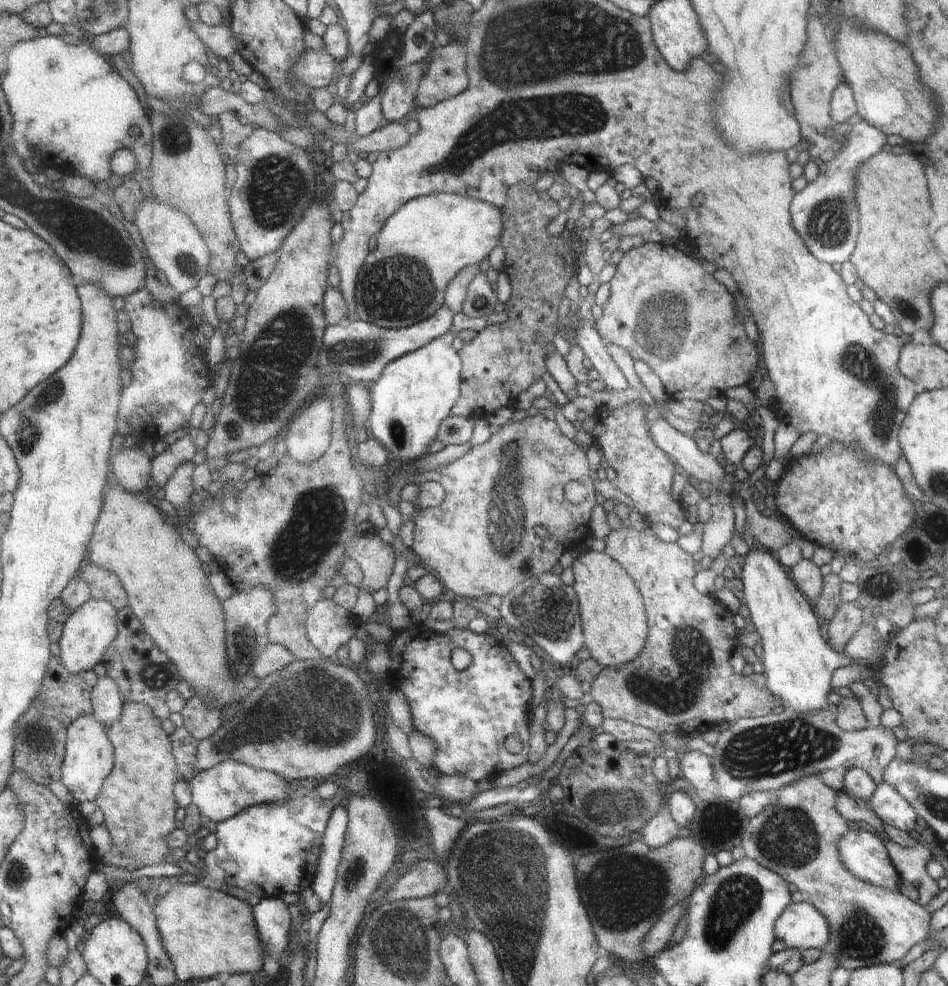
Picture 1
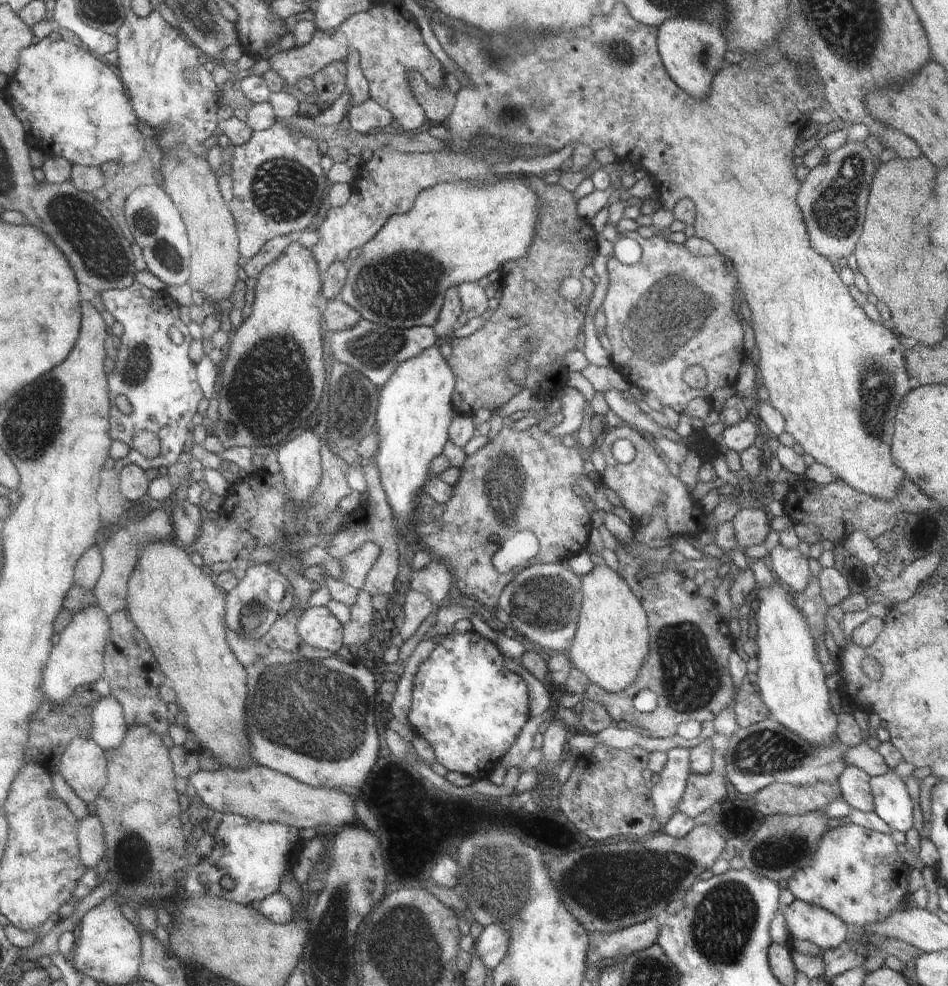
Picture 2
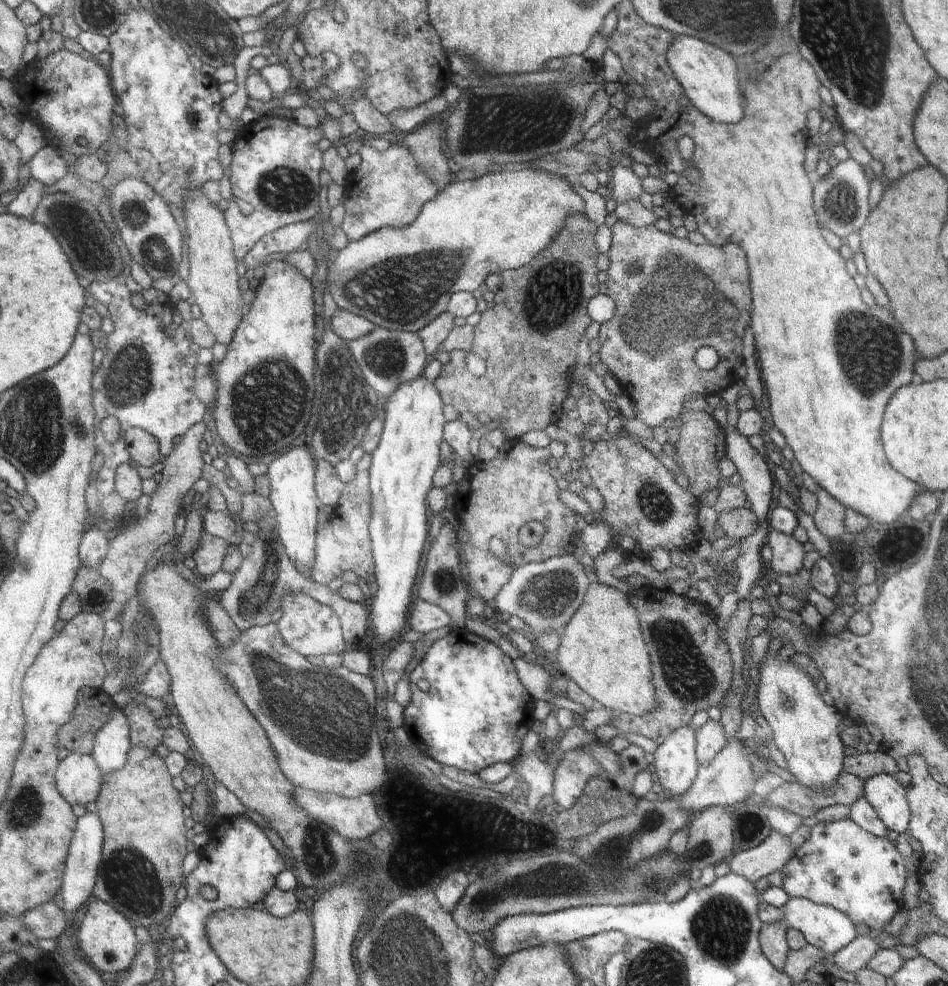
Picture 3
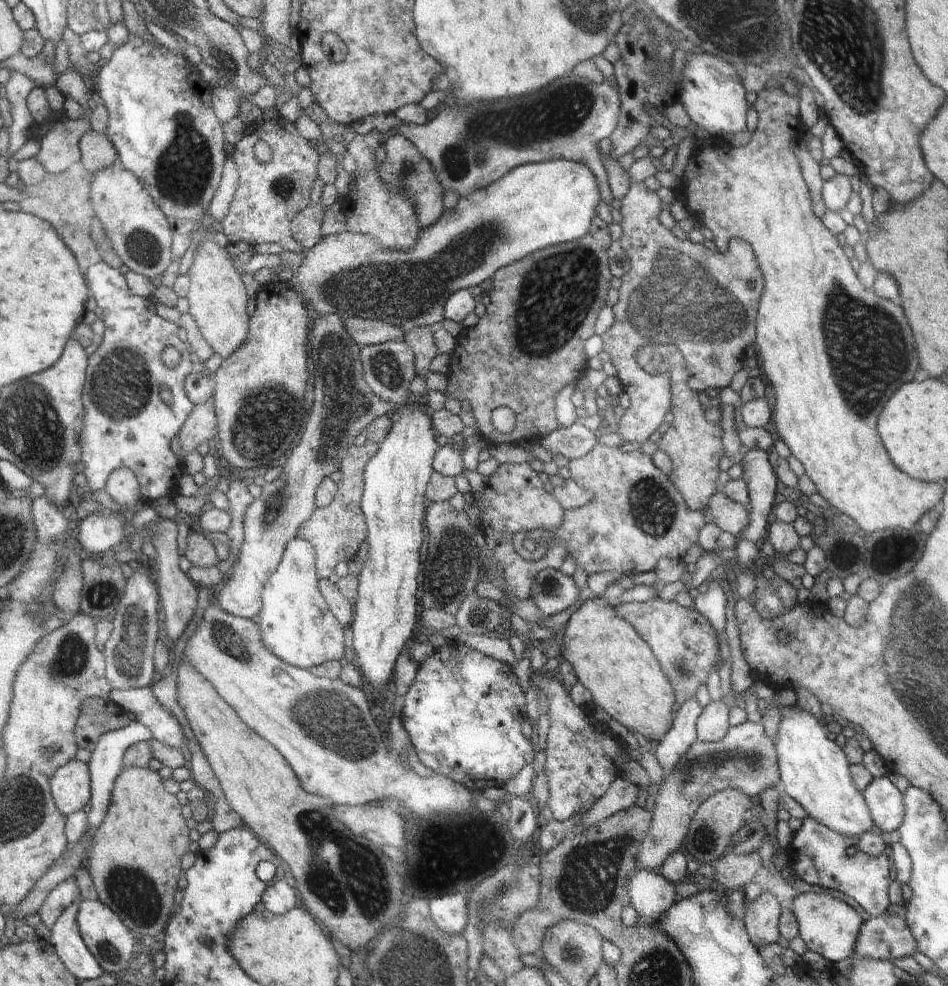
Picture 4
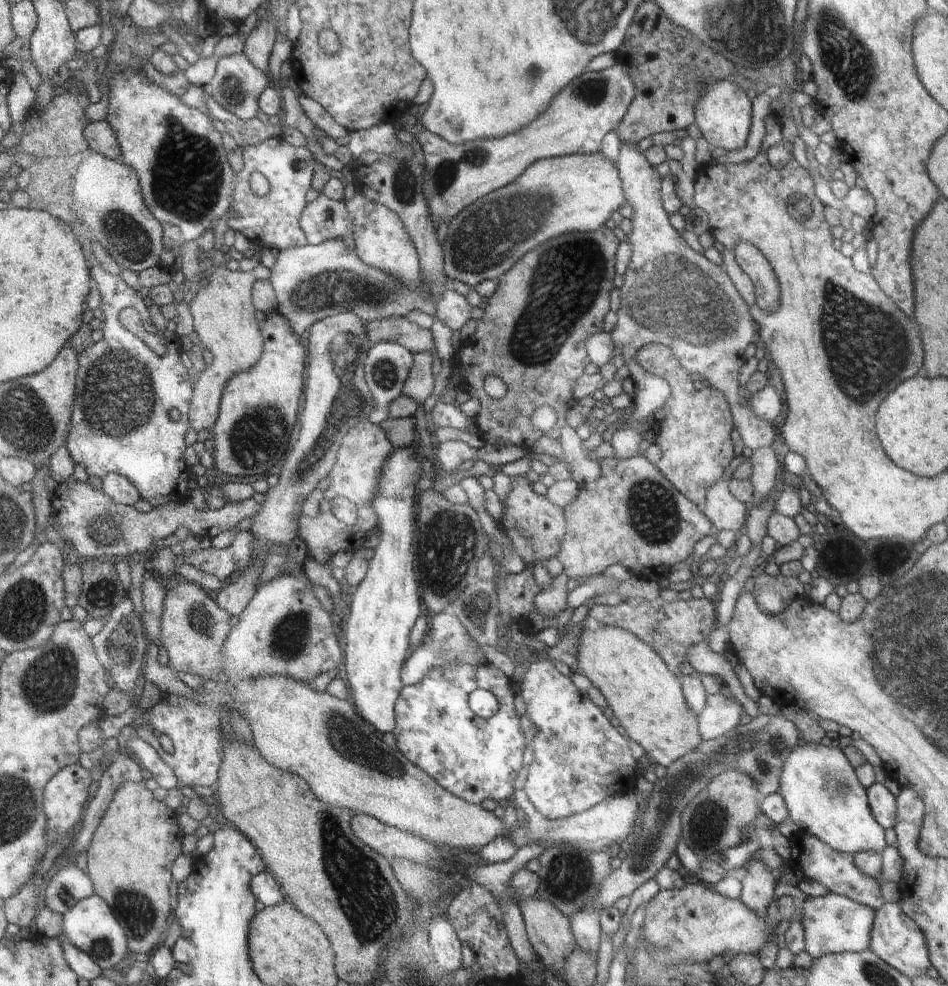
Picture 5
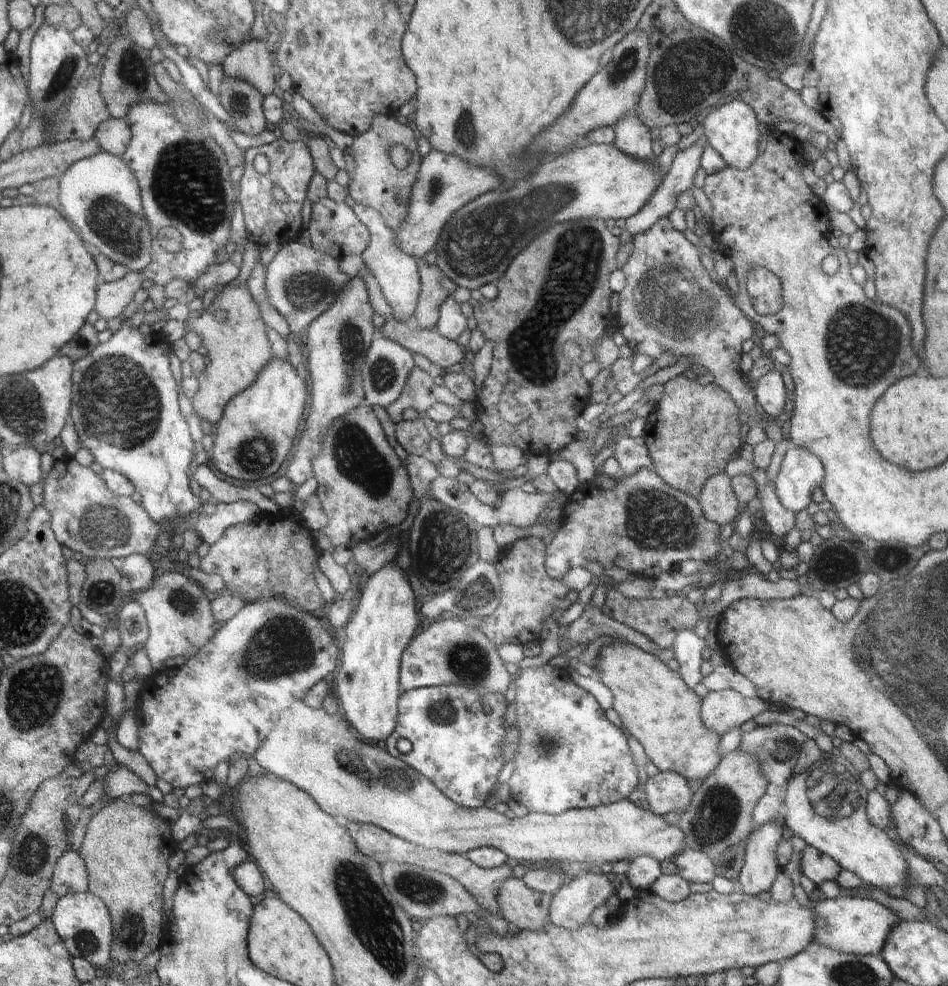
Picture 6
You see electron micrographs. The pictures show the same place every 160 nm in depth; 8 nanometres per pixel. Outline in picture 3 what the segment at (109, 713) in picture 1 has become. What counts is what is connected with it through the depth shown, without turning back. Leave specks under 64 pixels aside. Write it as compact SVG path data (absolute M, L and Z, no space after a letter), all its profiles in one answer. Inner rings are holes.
M116 707L109 721L95 734L92 756L98 762L102 778L126 764L128 751L132 747L129 732L128 719L123 710Z

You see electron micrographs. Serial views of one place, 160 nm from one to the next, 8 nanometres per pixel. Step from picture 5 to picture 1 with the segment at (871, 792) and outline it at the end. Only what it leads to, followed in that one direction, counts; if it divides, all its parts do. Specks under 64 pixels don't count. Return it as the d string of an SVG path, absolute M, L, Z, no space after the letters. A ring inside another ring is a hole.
M884 780L876 785L868 808L875 812L882 823L892 825L901 831L910 832L916 826L917 814L914 809Z

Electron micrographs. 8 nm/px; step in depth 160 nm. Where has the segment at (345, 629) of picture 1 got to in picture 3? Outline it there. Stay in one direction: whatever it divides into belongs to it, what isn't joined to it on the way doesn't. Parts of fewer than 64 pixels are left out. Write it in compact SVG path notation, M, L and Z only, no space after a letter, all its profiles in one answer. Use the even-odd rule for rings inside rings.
M307 593L288 595L281 603L280 612L275 621L282 638L302 656L318 656L319 654L339 654L344 652L342 628L338 616L328 606L316 602Z

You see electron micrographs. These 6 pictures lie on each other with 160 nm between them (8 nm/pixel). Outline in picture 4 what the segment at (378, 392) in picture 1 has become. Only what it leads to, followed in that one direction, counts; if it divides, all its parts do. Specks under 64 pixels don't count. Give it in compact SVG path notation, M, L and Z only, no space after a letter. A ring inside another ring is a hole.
M406 403L402 405L392 417L393 425L391 426L391 431L387 434L387 437L379 444L380 448L377 453L369 460L368 464L365 466L364 474L364 496L361 497L361 509L364 511L365 515L365 526L368 528L368 546L369 552L366 555L366 560L357 577L359 580L357 586L357 598L354 601L354 620L352 621L352 634L353 634L353 646L356 654L358 656L357 666L364 676L373 685L376 684L388 684L392 680L392 670L394 670L394 665L396 664L398 654L400 650L404 648L406 640L412 640L414 634L414 628L416 628L416 622L418 622L418 614L416 614L416 592L418 592L419 584L416 584L416 578L418 578L418 558L420 558L420 546L422 546L422 520L424 520L424 490L431 479L432 474L432 460L438 452L440 446L436 444L434 440L434 422L433 418L430 418L430 414L426 412L426 406L424 404Z

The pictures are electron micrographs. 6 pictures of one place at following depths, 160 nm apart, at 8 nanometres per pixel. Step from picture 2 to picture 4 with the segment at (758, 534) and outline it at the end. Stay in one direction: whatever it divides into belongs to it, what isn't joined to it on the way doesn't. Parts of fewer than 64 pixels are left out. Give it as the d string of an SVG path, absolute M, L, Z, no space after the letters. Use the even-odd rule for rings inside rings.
M716 492L703 513L706 520L733 537L739 537L749 525L749 511L745 506L730 500L723 492Z

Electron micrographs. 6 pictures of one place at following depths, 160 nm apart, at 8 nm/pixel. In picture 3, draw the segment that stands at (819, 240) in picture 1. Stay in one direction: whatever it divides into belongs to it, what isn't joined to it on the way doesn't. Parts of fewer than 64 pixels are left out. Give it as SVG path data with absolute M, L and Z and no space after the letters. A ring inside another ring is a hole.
M854 157L838 161L836 166L823 177L812 177L812 200L818 222L836 234L838 238L848 238L850 234L859 232L869 217L870 205L868 193L870 190L871 175Z

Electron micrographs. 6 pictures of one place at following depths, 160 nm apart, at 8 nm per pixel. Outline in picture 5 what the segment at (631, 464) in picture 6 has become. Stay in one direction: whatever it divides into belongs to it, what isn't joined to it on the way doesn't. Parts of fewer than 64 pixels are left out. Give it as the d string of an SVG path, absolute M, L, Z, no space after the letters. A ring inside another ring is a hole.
M621 145L620 156L616 165L620 171L621 181L624 183L626 201L634 207L635 213L631 220L632 233L628 235L630 244L633 246L632 256L623 274L624 284L620 288L621 307L616 312L618 317L617 325L609 335L630 370L629 376L635 384L635 395L627 416L617 423L614 428L610 440L615 450L614 456L618 459L625 459L638 453L640 440L650 432L650 430L647 430L648 425L646 425L648 418L657 418L655 415L672 395L672 388L666 379L646 372L634 360L636 351L650 343L658 343L671 349L683 369L686 369L690 374L694 374L694 372L703 374L706 377L706 384L721 391L729 404L733 426L738 430L738 434L742 437L742 442L746 447L750 448L750 450L756 450L760 447L772 446L772 442L776 438L774 427L768 421L758 418L752 412L750 406L744 406L744 399L739 395L741 386L738 381L738 370L747 360L744 357L744 350L750 343L758 342L758 329L750 314L749 304L738 293L738 289L728 276L723 265L710 262L709 258L698 253L698 250L694 250L694 246L689 246L678 231L670 225L668 214L662 208L658 172L649 165L645 154L639 148L636 150L636 145L632 147Z

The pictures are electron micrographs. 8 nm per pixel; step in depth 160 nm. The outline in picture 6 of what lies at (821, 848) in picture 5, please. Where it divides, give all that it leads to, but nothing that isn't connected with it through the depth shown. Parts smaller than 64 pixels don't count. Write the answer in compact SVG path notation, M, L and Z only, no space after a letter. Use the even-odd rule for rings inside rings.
M806 845L802 851L801 865L803 874L806 874L817 888L822 882L828 882L828 880L834 882L838 878L838 872L842 870L830 856L822 854L810 845Z

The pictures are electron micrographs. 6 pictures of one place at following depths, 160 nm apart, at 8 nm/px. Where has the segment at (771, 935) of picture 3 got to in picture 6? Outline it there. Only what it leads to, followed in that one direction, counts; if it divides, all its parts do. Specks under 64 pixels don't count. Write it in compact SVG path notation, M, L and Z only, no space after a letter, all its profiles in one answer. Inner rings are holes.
M775 820L752 830L744 844L744 864L736 881L737 891L757 896L774 884L780 872L776 859L778 843L784 839L785 826Z

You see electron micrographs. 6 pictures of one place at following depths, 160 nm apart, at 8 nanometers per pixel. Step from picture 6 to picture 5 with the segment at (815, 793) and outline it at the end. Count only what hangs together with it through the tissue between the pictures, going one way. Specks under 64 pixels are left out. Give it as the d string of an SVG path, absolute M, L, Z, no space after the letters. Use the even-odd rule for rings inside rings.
M798 739L786 758L781 772L778 792L783 796L789 816L800 828L799 832L808 831L823 840L834 850L855 855L860 851L878 851L886 848L884 829L875 821L867 799L866 789L860 784L853 766L848 762L843 750L837 746L827 747L821 743L805 742Z

